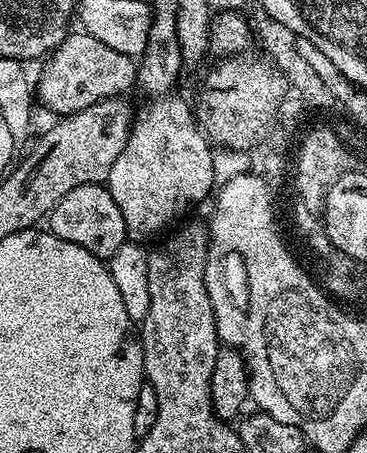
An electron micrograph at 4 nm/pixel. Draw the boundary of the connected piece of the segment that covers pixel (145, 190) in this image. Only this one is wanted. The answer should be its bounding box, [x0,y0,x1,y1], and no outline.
[106,97,215,241]

